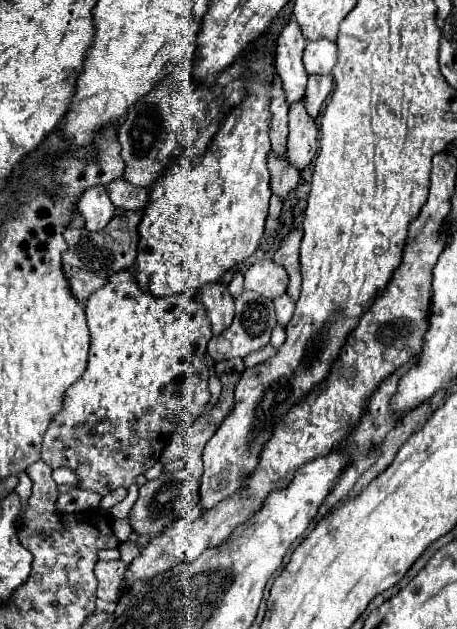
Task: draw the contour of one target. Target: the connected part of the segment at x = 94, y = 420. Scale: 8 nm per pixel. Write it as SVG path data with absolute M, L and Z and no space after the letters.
M119 270L119 272L113 272L107 280L107 284L93 292L89 298L87 298L87 324L89 324L89 330L91 330L91 346L89 346L89 358L87 358L87 368L83 372L83 376L71 384L71 388L67 388L65 392L65 400L63 400L63 408L51 418L51 424L43 436L43 452L41 452L41 458L51 466L51 468L59 468L59 466L69 466L71 470L77 472L81 484L79 488L87 488L87 490L93 490L101 496L107 496L109 492L113 492L115 488L119 486L125 486L129 488L137 476L141 476L145 470L149 470L155 462L159 462L159 456L163 452L163 448L166 448L169 444L169 439L173 436L173 432L177 430L179 425L191 426L205 410L205 404L211 400L211 392L207 388L207 380L209 380L209 368L205 366L205 348L207 348L207 342L211 340L213 332L211 332L211 322L207 320L207 312L203 308L203 304L183 292L183 294L175 294L175 296L165 296L165 298L155 298L151 296L149 292L141 292L137 288L137 280L133 278L133 274L129 270Z

